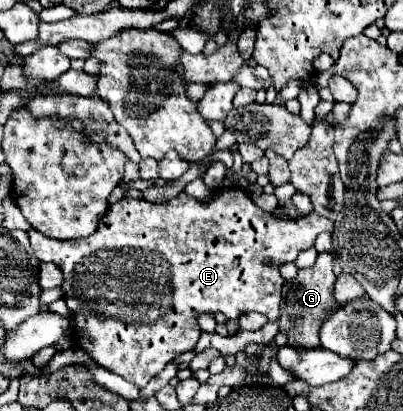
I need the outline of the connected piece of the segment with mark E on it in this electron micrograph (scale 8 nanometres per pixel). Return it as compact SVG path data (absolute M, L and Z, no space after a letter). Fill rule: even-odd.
M224 188L220 192L214 194L214 198L210 202L200 202L192 196L188 196L186 192L178 194L176 198L168 200L168 202L162 202L162 204L152 204L152 202L146 202L146 200L134 200L134 198L122 198L120 202L112 204L108 208L108 212L104 214L104 218L100 218L98 222L98 230L94 234L90 234L88 238L80 238L80 240L52 240L52 238L46 238L44 234L40 234L38 230L30 228L26 234L28 234L28 240L30 240L30 246L36 254L36 258L40 262L52 262L56 264L62 274L64 274L64 282L62 282L62 300L66 302L68 310L72 312L72 330L78 334L74 336L74 344L86 352L96 364L100 364L102 368L126 378L128 382L144 388L148 384L148 380L152 376L156 376L168 362L172 362L180 352L186 352L186 350L192 350L198 342L198 336L200 336L200 328L196 324L196 316L202 314L202 312L210 312L210 314L216 314L216 312L222 312L226 314L226 318L240 318L242 314L246 312L262 312L268 316L268 320L278 320L280 316L280 300L282 300L282 286L284 286L284 278L280 276L278 272L278 266L282 262L292 262L302 250L314 246L314 240L320 232L332 232L334 230L334 222L324 218L324 216L318 216L316 212L308 214L308 216L300 216L296 220L278 220L274 218L270 212L264 212L260 210L252 198L240 190L240 188ZM264 258L270 258L272 264L266 266L264 264Z

